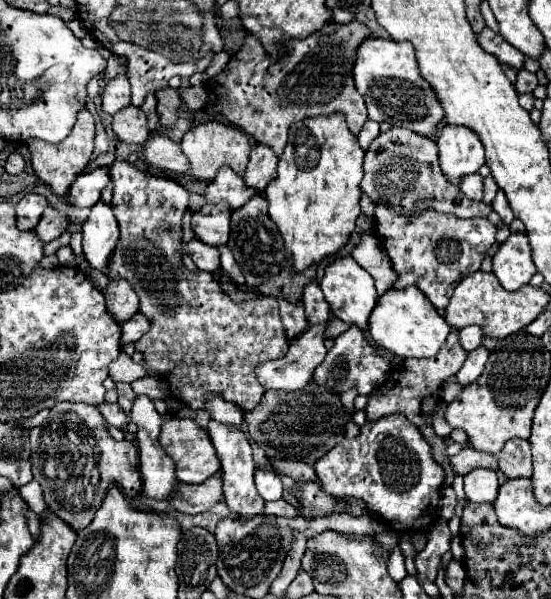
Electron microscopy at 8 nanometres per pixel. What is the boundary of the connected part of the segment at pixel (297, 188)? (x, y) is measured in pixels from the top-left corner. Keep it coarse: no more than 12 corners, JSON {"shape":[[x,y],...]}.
{"shape":[[342,114],[292,124],[266,188],[292,272],[360,216],[364,150]]}

